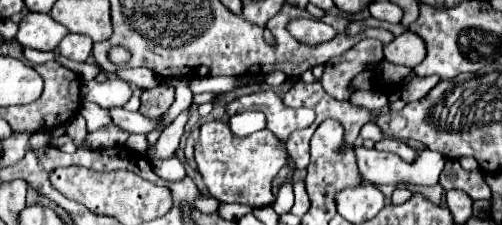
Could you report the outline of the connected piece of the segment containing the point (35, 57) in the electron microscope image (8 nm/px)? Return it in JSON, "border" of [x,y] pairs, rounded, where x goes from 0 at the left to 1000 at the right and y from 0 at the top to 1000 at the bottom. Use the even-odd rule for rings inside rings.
{"border":[[[48,218],[44,236],[60,280],[88,280],[88,271],[108,262],[108,236],[84,236],[84,227],[72,227],[72,218]]]}

